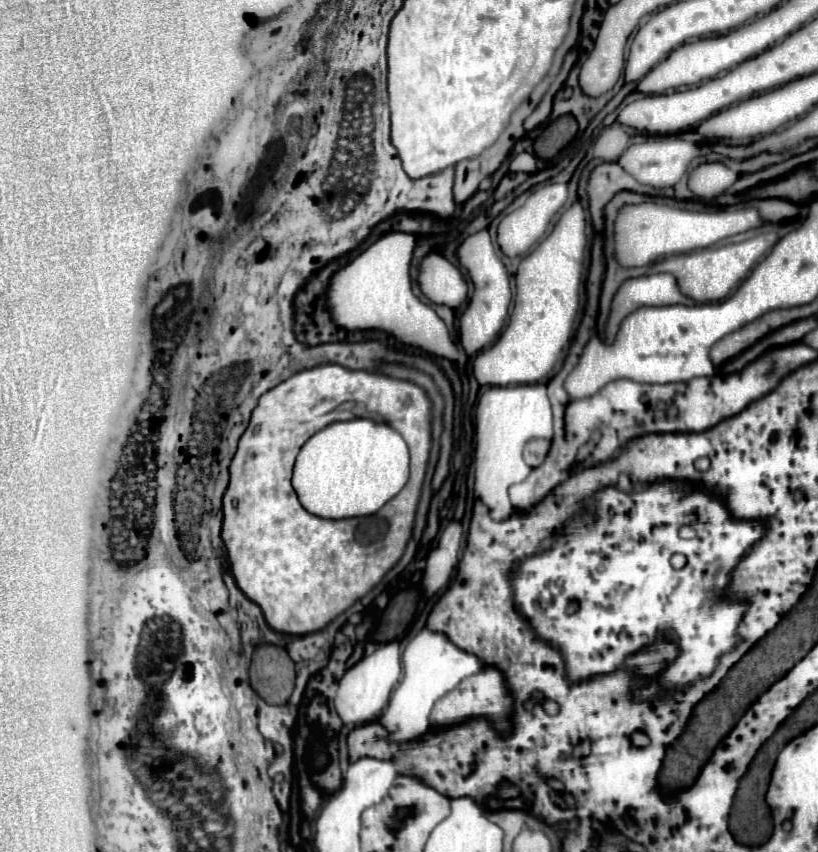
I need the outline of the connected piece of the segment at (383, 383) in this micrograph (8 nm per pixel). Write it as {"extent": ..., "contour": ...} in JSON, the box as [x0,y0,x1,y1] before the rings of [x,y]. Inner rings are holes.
{"extent":[223,364,431,636],"contour":[[[319,364],[315,368],[301,370],[267,390],[251,414],[251,422],[239,440],[237,454],[231,462],[231,482],[223,496],[223,532],[231,572],[237,586],[253,600],[265,614],[267,624],[285,634],[303,636],[325,628],[335,616],[345,612],[351,604],[363,598],[381,578],[399,562],[403,550],[411,538],[415,510],[421,496],[421,486],[427,470],[427,460],[431,452],[431,400],[425,390],[409,380],[397,380],[379,372],[349,370],[339,364]],[[351,418],[371,418],[375,422],[385,422],[395,428],[409,446],[411,452],[411,478],[405,488],[389,500],[377,514],[369,520],[345,518],[345,520],[325,520],[309,514],[291,486],[293,462],[299,448],[321,428]]]}

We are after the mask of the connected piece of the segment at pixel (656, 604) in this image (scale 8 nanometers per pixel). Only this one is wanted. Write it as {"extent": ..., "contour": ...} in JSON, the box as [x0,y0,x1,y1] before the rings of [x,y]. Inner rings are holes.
{"extent":[511,480,765,700],"contour":[[[665,480],[645,484],[637,494],[627,494],[615,486],[609,486],[597,492],[595,502],[587,506],[583,516],[565,526],[549,550],[523,560],[513,570],[511,584],[515,590],[515,606],[531,620],[539,638],[561,650],[567,676],[571,680],[613,672],[629,654],[635,654],[653,642],[659,630],[667,630],[667,638],[681,642],[681,654],[663,672],[659,680],[663,688],[657,686],[657,682],[651,682],[649,686],[637,690],[637,698],[653,700],[661,696],[663,690],[683,688],[709,676],[715,670],[719,656],[737,646],[737,626],[747,610],[747,604],[731,600],[721,602],[717,590],[729,584],[733,566],[763,534],[765,528],[761,522],[735,522],[719,496],[711,496],[699,488],[693,488],[691,492],[677,482]],[[683,526],[691,526],[697,536],[683,538],[679,534],[679,528]],[[677,552],[687,556],[687,564],[681,570],[675,570],[669,562]]]}

